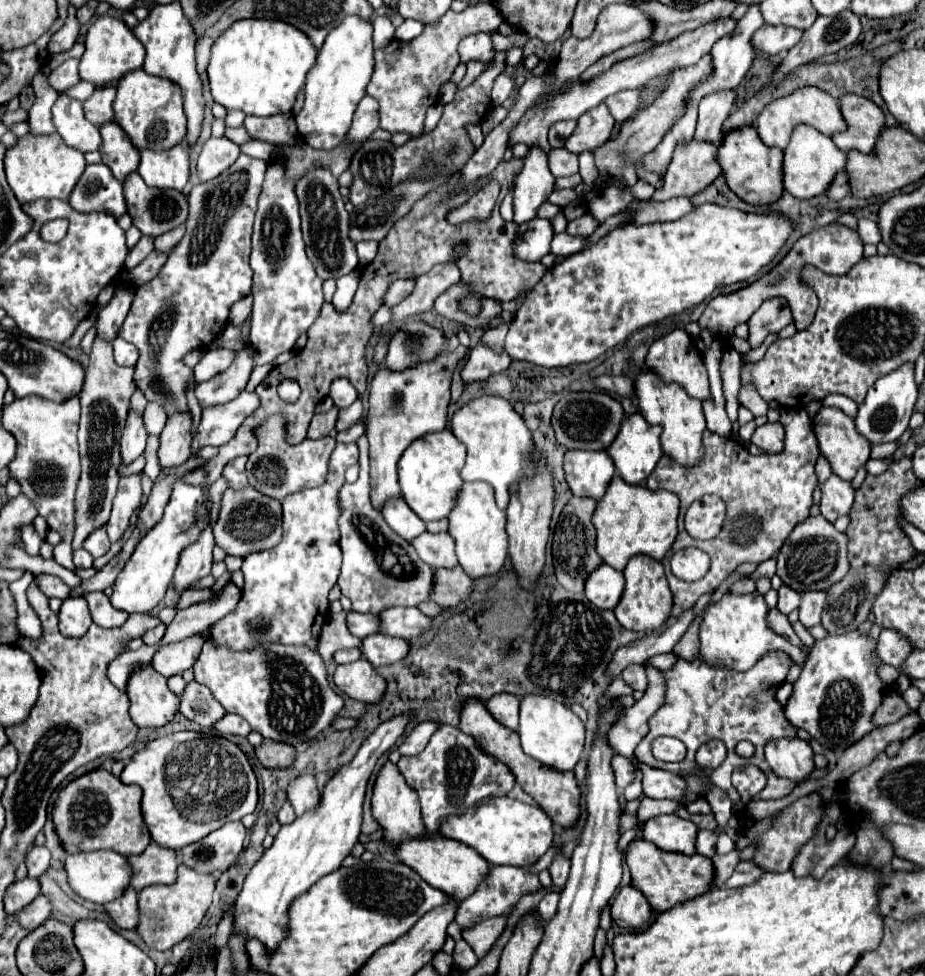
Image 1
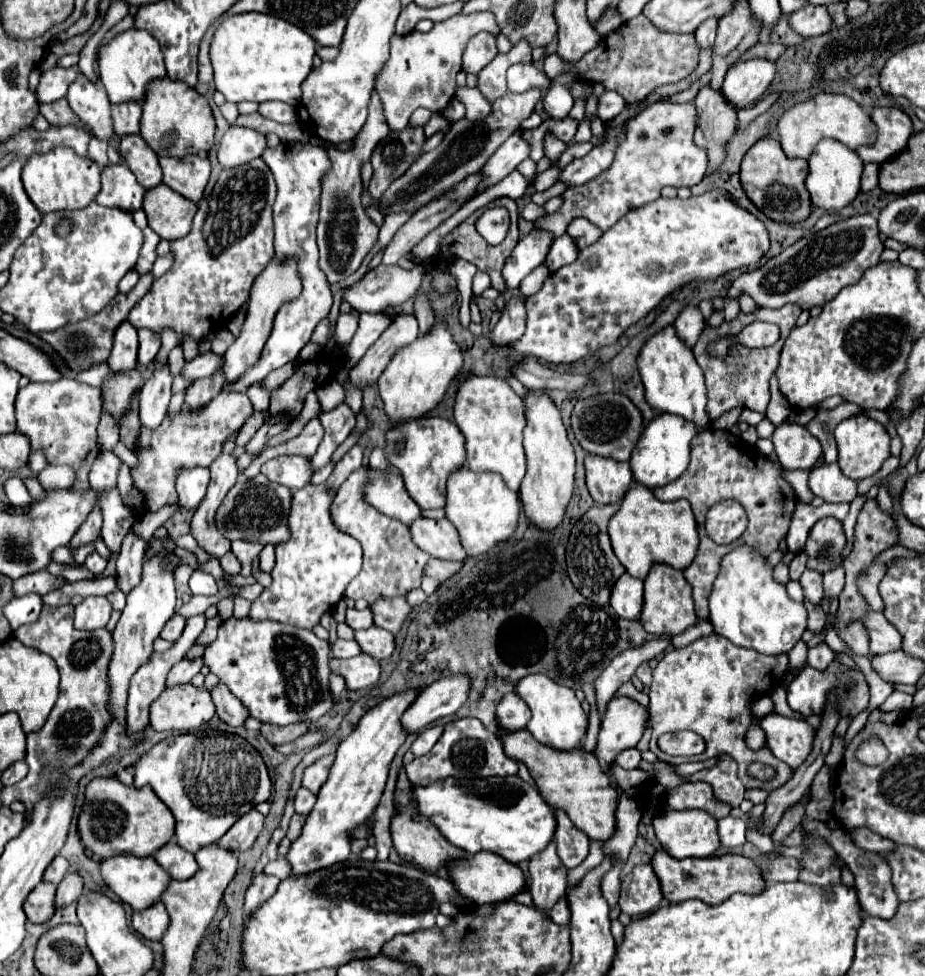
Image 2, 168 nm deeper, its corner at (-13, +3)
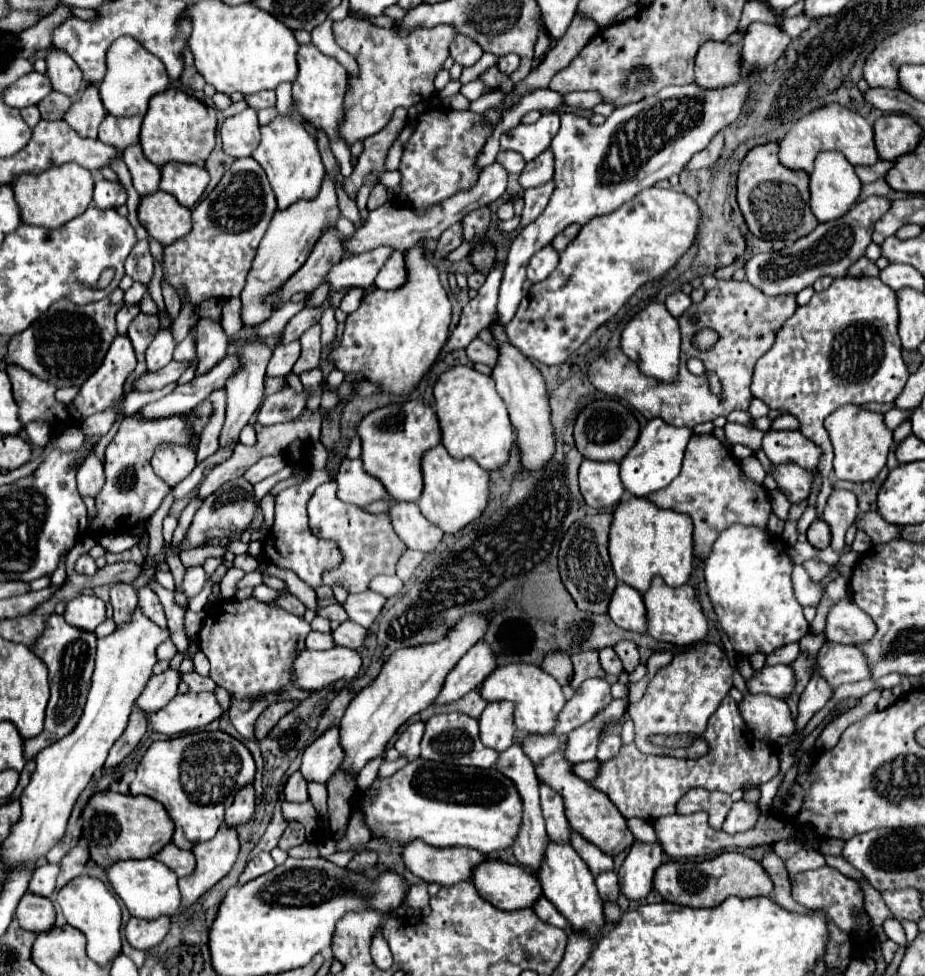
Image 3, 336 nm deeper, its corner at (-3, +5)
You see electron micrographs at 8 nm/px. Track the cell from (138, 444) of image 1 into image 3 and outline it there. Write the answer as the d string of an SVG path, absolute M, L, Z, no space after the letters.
M167 315L165 323L161 323L159 333L155 335L153 343L149 345L149 349L145 353L145 363L147 363L149 371L159 371L161 367L165 367L173 359L173 349L177 343L173 339L171 325L173 325L173 317Z

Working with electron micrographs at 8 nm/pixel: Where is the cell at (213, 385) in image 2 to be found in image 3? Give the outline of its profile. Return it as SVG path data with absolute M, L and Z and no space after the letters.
M201 317L197 321L195 329L197 329L195 343L197 343L197 355L199 355L197 375L203 375L209 369L213 369L227 355L229 339L227 339L221 323L217 323L209 317Z

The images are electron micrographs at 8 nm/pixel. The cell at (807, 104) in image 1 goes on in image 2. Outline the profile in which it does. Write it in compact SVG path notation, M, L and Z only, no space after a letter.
M817 93L815 97L793 105L779 117L777 133L779 133L779 143L785 155L801 157L801 159L807 159L813 147L823 137L833 137L845 143L849 149L857 149L859 145L867 145L875 141L875 125L869 113L843 93Z

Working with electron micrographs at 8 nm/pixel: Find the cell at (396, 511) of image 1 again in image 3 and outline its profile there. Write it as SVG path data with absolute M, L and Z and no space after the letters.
M343 459L337 471L337 495L345 503L365 507L367 503L381 501L387 497L385 487L371 475L363 471L361 459Z

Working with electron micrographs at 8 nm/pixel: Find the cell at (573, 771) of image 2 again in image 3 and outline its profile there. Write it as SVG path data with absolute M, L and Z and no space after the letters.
M529 735L523 743L525 753L531 757L537 777L541 783L553 787L563 799L565 799L565 815L569 819L569 825L583 835L583 839L587 839L589 843L597 845L603 853L615 857L621 851L625 851L627 847L631 847L631 843L635 841L633 833L627 829L627 821L623 819L623 815L617 811L617 807L613 807L611 799L593 789L589 783L585 783L583 779L579 779L573 771L569 761L563 757L565 751L565 735Z

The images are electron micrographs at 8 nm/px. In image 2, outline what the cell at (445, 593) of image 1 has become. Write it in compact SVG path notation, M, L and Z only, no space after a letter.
M431 559L427 569L425 569L425 575L423 575L423 583L421 583L421 589L431 595L435 593L435 589L447 581L447 577L453 577L457 571L459 571L459 561L443 561L443 559Z

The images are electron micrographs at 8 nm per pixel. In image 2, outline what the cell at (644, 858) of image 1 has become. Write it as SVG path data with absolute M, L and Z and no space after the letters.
M659 849L653 859L651 867L659 877L663 897L671 903L681 903L687 899L699 899L707 905L719 905L735 893L759 893L765 883L755 861L741 857L741 855L723 855L723 857L705 857L705 859L671 859L665 849Z

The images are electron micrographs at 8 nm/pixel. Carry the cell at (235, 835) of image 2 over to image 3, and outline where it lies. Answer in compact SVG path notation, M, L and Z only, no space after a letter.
M253 785L241 787L241 791L237 791L237 795L235 795L233 805L229 805L225 809L225 823L231 825L231 827L239 827L253 817L253 809L255 809L255 789L253 789Z

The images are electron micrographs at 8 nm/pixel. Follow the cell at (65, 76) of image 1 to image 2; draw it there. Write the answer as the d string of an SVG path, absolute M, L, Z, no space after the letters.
M69 67L69 69L49 69L45 73L41 73L41 81L37 85L37 101L39 103L53 103L57 99L63 99L67 95L69 85L79 77L81 69Z

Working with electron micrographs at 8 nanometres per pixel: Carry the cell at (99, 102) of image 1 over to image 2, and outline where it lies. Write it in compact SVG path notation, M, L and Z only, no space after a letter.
M125 101L123 105L111 105L113 127L117 135L139 133L139 119L141 119L141 105L137 101Z

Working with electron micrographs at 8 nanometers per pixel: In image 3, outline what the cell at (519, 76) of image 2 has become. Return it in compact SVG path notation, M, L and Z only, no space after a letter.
M509 53L509 55L505 55L505 57L499 57L497 67L499 67L499 71L501 71L501 73L511 75L511 73L519 67L519 63L521 63L521 57L519 57L519 55L515 55L515 53Z

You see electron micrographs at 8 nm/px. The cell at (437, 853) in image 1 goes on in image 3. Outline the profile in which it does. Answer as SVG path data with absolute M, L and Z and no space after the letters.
M499 859L485 861L473 871L477 891L501 911L533 909L533 903L543 897L537 875L527 873L519 865L509 865Z

